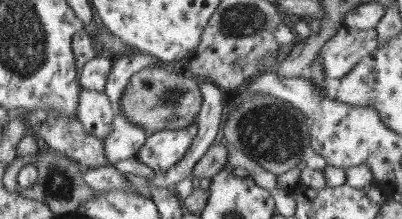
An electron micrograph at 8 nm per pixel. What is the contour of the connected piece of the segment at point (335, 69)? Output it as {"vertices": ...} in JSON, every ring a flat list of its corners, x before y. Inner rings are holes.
{"vertices":[[343,22,318,54,323,74,341,80,359,60,371,56,376,46,376,29,354,29]]}

